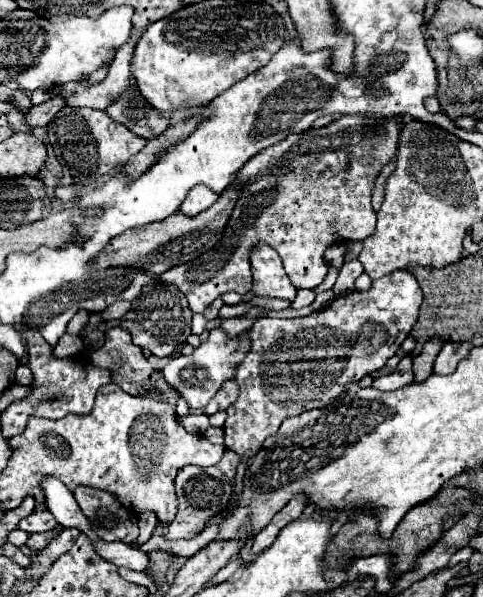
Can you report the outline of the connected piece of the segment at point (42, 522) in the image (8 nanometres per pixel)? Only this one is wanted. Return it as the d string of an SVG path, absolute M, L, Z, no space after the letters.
M39 513L39 515L31 515L27 519L21 521L23 531L27 533L35 533L35 531L49 531L53 527L57 527L57 521L51 517L51 513Z

